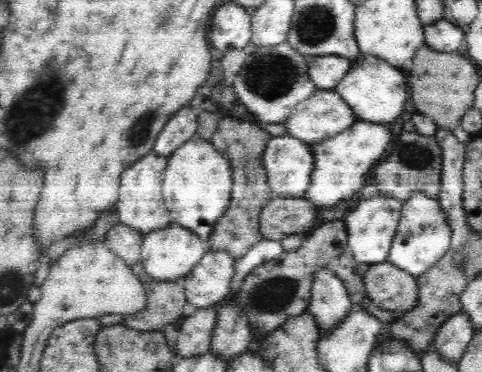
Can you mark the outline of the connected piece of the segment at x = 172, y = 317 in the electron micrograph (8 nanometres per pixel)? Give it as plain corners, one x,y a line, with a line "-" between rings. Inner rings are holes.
142,261
132,264
131,268
143,285
148,303
136,313
124,314
123,324
140,331
162,330
168,323
178,325
185,318
182,307
187,303
182,283
151,278

